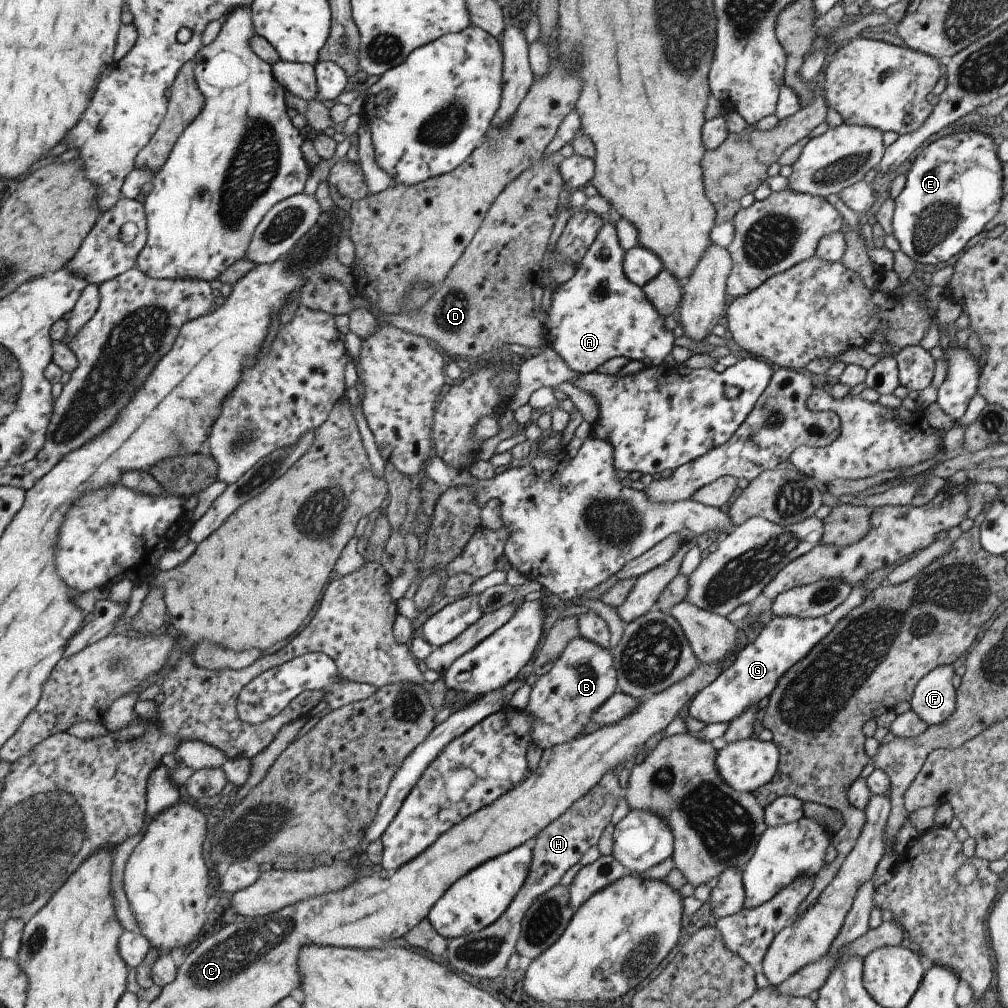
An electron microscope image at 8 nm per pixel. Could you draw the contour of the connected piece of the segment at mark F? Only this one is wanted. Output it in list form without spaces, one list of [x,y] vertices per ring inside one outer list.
[[[943,665],[930,670],[916,682],[909,706],[927,727],[944,723],[955,710],[956,694],[951,685],[953,674],[951,665]]]

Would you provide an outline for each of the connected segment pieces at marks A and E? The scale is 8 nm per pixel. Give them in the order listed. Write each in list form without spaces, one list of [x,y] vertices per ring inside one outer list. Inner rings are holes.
[[[607,214],[600,215],[602,225],[594,241],[589,245],[582,261],[574,273],[565,282],[562,282],[554,291],[551,291],[551,303],[546,311],[546,320],[543,325],[546,346],[559,356],[567,368],[576,373],[590,373],[599,368],[610,358],[623,357],[628,360],[649,358],[653,366],[663,364],[674,341],[671,331],[663,327],[663,317],[647,300],[645,293],[636,284],[633,284],[623,272],[622,260],[625,251],[619,246],[615,225],[607,221]]]
[[[969,129],[967,132],[959,130],[959,132],[953,132],[947,134],[947,136],[941,136],[941,138],[934,142],[929,142],[927,146],[918,150],[918,155],[914,156],[913,162],[911,162],[910,168],[905,177],[904,187],[899,195],[893,200],[893,215],[892,215],[892,229],[893,235],[899,244],[900,251],[908,256],[912,261],[923,264],[945,264],[949,258],[960,254],[967,244],[969,238],[973,238],[975,234],[979,234],[983,230],[986,222],[989,222],[995,213],[999,210],[1000,202],[1002,199],[1001,194],[1001,161],[998,159],[996,153],[996,144],[994,140],[983,131],[974,131]]]

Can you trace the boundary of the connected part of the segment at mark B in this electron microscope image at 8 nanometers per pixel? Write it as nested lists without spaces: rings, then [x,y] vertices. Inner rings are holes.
[[[577,636],[562,650],[549,672],[530,682],[529,701],[521,710],[533,718],[530,732],[533,743],[542,749],[560,745],[581,734],[592,715],[616,692],[616,676],[609,650]]]

